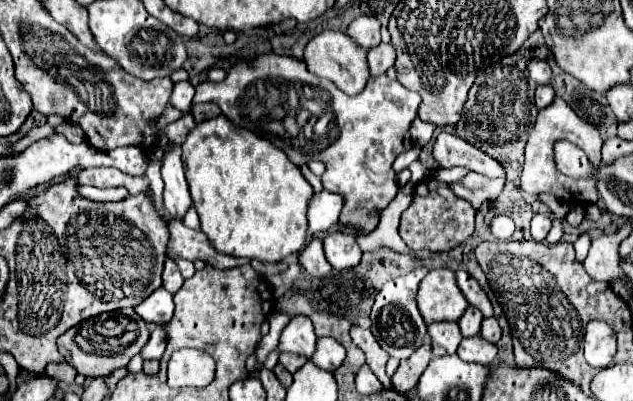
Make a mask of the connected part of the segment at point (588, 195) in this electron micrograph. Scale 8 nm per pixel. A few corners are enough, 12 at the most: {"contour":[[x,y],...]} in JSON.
{"contour":[[560,97],[528,135],[520,189],[576,203],[598,199],[596,179],[568,181],[554,143],[602,165],[598,131]]}

